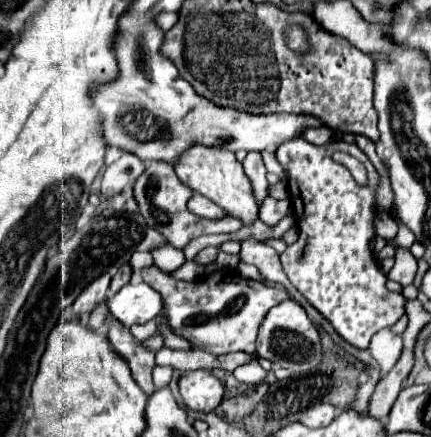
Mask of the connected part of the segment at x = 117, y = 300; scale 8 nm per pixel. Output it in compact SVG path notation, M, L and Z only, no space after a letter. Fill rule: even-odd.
M128 283L108 299L108 309L124 327L132 327L158 317L162 297L146 283Z

